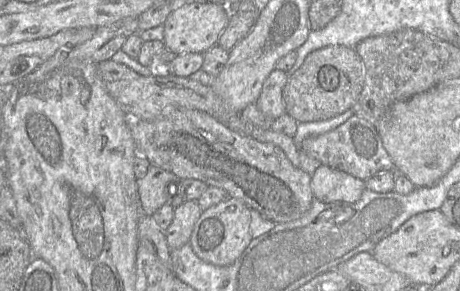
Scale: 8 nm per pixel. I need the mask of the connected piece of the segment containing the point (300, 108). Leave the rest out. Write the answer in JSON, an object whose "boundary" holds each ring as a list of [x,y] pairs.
{"boundary":[[[329,45],[311,52],[282,91],[286,114],[297,123],[331,119],[351,109],[364,86],[364,66],[355,49]]]}

